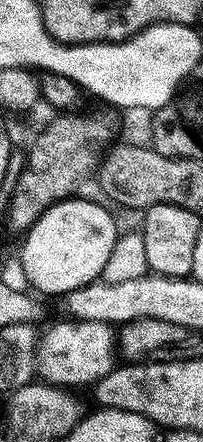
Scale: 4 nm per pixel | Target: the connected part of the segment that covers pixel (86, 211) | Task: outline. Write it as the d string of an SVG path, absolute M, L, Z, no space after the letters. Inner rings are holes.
M75 198L70 202L59 202L50 207L26 233L23 244L23 272L27 280L36 288L36 293L66 298L72 292L88 288L102 277L105 266L115 249L115 220L99 205ZM75 216L84 216L95 223L95 228L103 232L107 240L82 240L75 236Z

